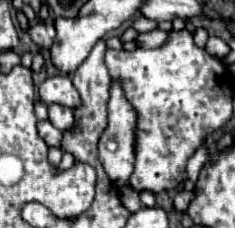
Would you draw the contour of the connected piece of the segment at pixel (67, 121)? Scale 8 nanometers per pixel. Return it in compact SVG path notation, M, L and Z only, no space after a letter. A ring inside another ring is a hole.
M50 105L48 113L50 113L50 123L56 129L66 131L66 129L74 127L74 109L66 109L62 105Z

